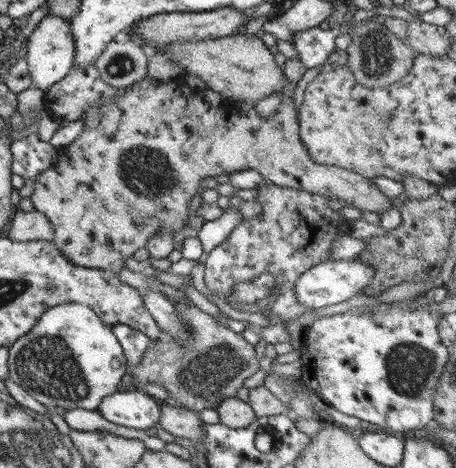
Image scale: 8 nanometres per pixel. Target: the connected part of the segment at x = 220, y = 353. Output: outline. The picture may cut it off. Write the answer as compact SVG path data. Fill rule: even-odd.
M179 301L174 306L179 318L189 326L191 339L181 346L173 339L154 339L153 347L145 350L139 364L130 368L131 378L135 384L151 383L164 388L168 402L189 411L198 413L204 408L215 410L224 399L235 397L237 388L242 388L244 380L259 369L254 346L191 302Z

